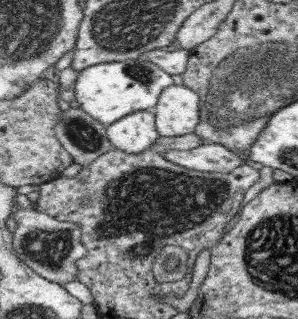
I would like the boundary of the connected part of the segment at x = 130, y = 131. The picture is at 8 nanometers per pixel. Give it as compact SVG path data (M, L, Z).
M144 110L123 117L107 126L108 137L116 148L126 153L142 153L161 139L154 110Z

